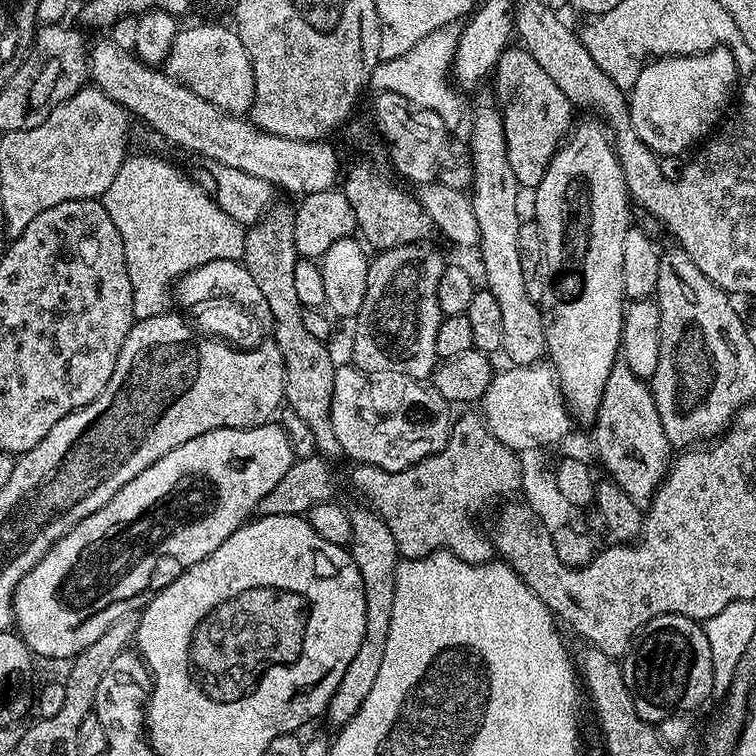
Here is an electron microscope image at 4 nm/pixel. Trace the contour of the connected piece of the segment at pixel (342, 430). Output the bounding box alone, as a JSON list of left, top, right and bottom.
[332,363,454,470]

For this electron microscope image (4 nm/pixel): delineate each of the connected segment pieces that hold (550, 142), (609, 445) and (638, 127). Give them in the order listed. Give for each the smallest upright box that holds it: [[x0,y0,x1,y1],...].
[[494,46,574,190],[594,362,674,502],[628,46,738,157]]

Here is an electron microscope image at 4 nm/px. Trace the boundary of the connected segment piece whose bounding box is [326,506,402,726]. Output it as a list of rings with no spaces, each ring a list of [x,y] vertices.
[[[364,506],[359,507],[353,507],[348,517],[352,531],[352,561],[354,566],[358,566],[358,574],[362,574],[362,586],[366,594],[366,634],[362,634],[362,646],[358,646],[358,654],[350,658],[350,666],[346,666],[346,674],[342,674],[342,682],[338,682],[338,690],[334,690],[328,703],[326,720],[335,726],[348,724],[350,718],[358,714],[362,702],[366,702],[370,689],[378,679],[382,657],[386,654],[386,638],[390,635],[390,614],[394,614],[396,567],[402,559],[394,542],[394,534],[390,534],[390,526],[386,526],[386,522],[382,522],[376,512]]]

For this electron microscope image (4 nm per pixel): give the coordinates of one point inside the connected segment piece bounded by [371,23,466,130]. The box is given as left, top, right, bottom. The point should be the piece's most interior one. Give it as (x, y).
(422, 75)

